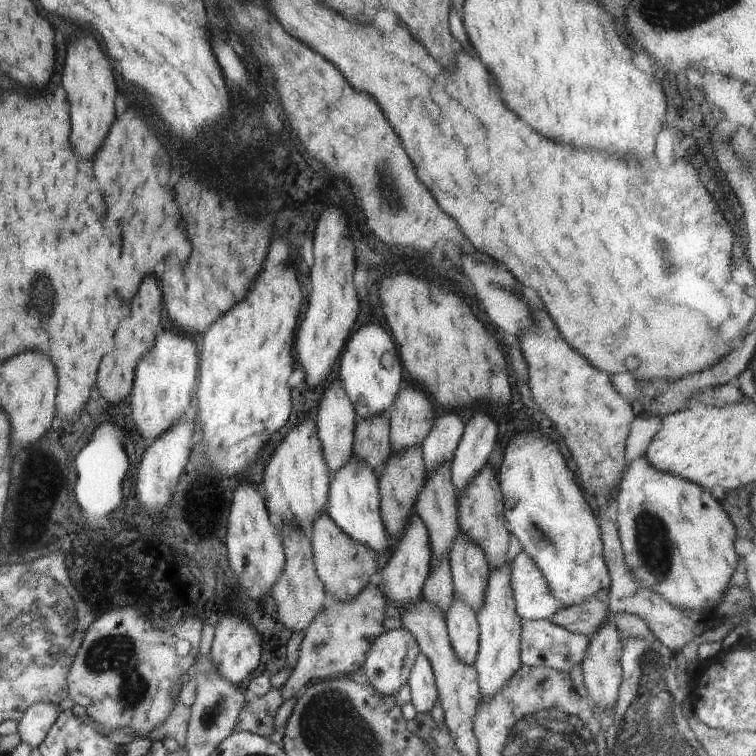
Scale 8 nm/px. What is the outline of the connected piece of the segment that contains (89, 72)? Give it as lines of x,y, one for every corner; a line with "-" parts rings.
78,38
76,42
70,44
68,54
66,54
66,64
64,64
62,86
70,102
70,122
72,122
70,144
72,148
76,148
76,154
92,156
102,146
114,122
114,112
116,112
114,110
114,96
116,96
114,84
116,82
108,66
108,60
94,38

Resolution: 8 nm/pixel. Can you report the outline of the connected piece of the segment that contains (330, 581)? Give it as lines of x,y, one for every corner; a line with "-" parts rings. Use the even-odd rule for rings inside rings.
322,512
316,518
309,533
315,569
328,596
346,602
346,600
352,600
354,596
358,596
358,592
362,592
362,588
368,582
376,580
380,566
376,552
344,534
326,512

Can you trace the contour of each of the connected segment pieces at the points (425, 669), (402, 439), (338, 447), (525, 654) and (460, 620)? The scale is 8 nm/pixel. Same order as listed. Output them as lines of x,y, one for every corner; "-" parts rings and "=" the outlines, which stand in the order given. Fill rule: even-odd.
422,652
412,664
407,686
410,688
411,703
417,714
430,713
439,696
432,665
=
406,380
386,414
390,422
391,452
394,454
421,446
435,424
432,403
=
340,380
326,388
318,408
317,432
324,460
332,476
343,468
353,454
356,412
=
523,620
520,642
520,660
524,666
548,667
568,672
580,664
588,652
589,636
568,632
549,620
=
452,594
452,606
445,615
445,625
449,634
452,650
458,660
466,664
475,664
479,651
479,626
476,613
470,604

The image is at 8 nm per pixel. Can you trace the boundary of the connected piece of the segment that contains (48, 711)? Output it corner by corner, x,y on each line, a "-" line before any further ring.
36,702
28,706
22,718
17,721
17,732
21,742
30,744
32,749
40,746
59,714
58,704
52,704
52,702

